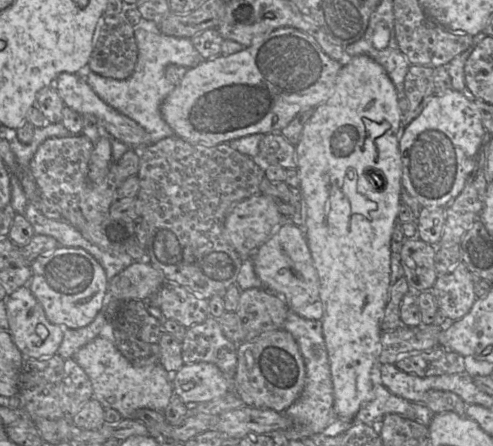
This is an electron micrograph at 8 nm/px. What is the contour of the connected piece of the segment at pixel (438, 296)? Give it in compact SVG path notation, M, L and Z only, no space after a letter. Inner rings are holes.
M459 261L447 273L438 275L430 292L441 317L456 321L468 314L477 299L474 288L474 275L463 261Z

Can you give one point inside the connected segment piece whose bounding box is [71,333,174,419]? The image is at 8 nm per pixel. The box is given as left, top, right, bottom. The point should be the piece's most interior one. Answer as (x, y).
(117, 384)

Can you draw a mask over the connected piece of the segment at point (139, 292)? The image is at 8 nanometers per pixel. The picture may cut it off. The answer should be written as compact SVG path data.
M135 261L108 281L108 297L120 301L145 300L159 291L165 278L148 261Z

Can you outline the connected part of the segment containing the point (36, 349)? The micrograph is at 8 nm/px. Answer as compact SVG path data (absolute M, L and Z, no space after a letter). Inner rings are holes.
M27 285L10 293L5 300L5 305L8 320L7 331L25 359L42 359L57 354L63 339L64 328L48 321L42 305L33 296ZM38 324L42 324L48 330L48 336L45 339L41 339L36 333Z

